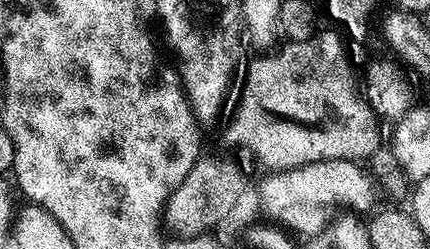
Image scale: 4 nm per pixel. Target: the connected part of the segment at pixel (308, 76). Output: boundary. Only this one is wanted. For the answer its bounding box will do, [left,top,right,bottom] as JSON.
[226,30,380,172]

